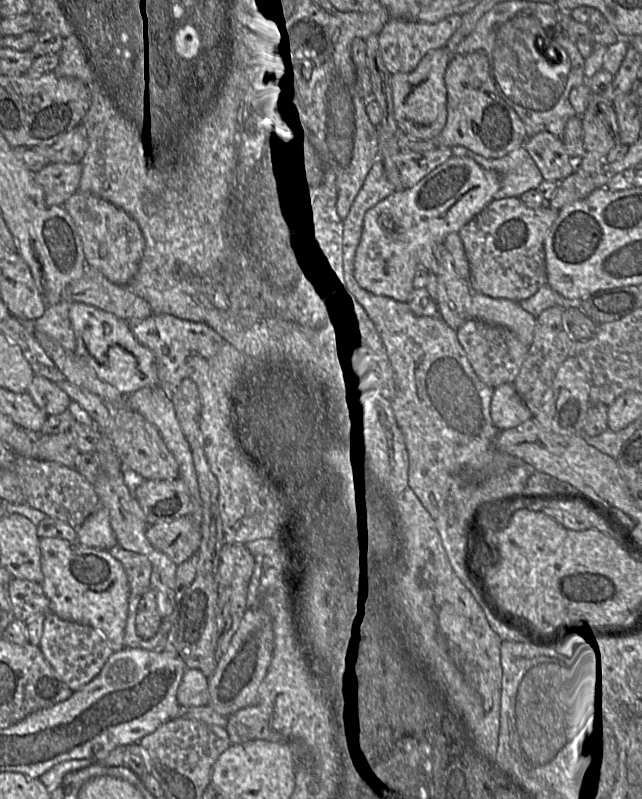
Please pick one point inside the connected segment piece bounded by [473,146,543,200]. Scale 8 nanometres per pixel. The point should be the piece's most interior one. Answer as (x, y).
(518, 173)

